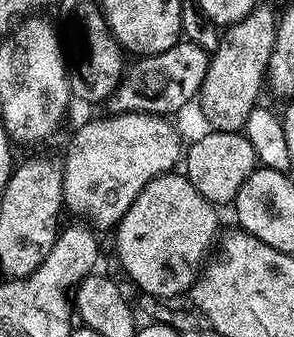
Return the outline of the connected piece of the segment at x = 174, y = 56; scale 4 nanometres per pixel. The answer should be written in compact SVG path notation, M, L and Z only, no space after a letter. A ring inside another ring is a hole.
M188 40L177 42L165 52L144 55L124 71L120 83L106 99L105 106L112 115L148 113L173 116L198 97L206 78L209 59L208 51Z

